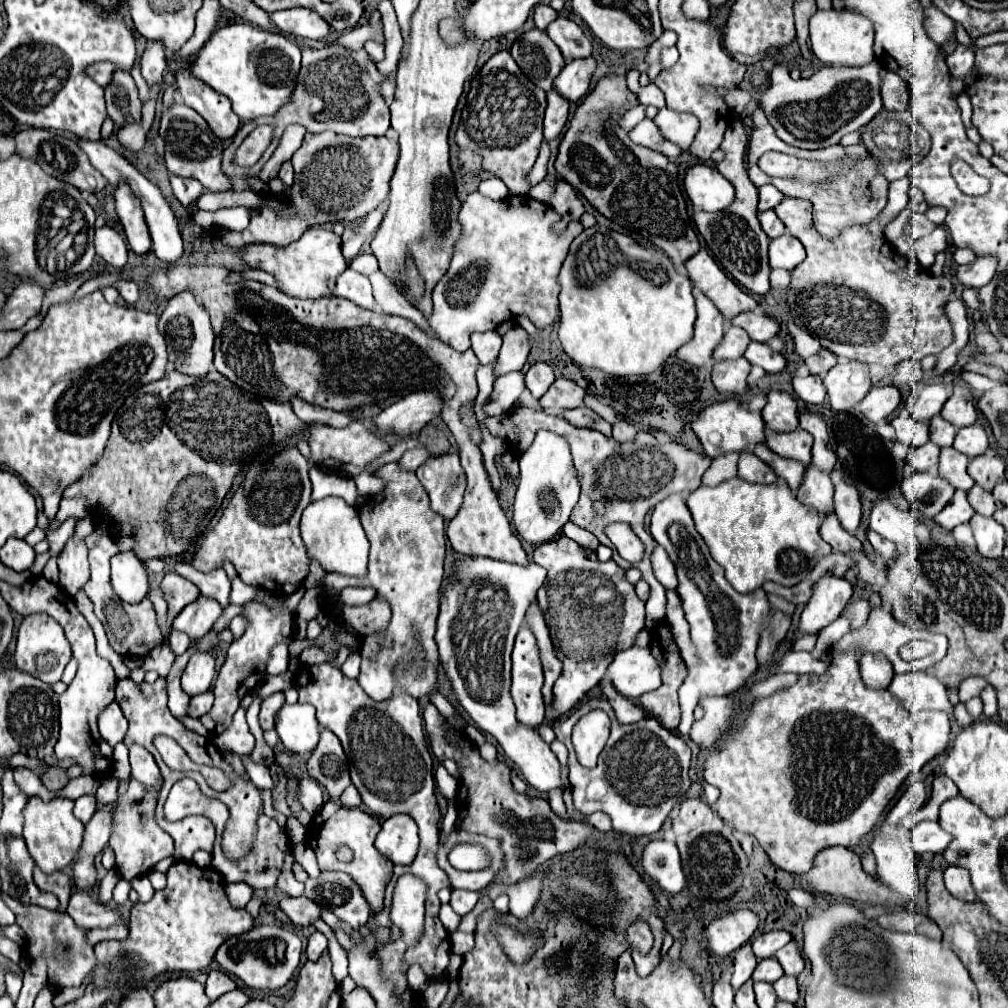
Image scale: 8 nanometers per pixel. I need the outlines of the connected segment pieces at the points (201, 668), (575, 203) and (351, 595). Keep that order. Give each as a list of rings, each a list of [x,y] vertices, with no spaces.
[[[194,653],[182,675],[182,689],[194,697],[206,693],[216,673],[216,661],[210,653]]]
[[[558,181],[556,193],[554,193],[550,205],[552,205],[552,209],[556,209],[562,215],[562,219],[554,224],[553,229],[556,232],[563,231],[572,219],[580,219],[584,213],[582,201],[578,199],[574,187],[568,185],[566,181]]]
[[[364,587],[364,589],[344,589],[340,593],[340,597],[348,605],[364,605],[364,603],[374,599],[374,591],[370,587]]]

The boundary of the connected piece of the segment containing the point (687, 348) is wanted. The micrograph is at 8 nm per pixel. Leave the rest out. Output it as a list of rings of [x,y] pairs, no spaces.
[[[694,289],[694,299],[698,309],[694,337],[678,349],[676,357],[694,367],[708,367],[712,365],[712,351],[718,347],[724,335],[724,317],[700,289]]]

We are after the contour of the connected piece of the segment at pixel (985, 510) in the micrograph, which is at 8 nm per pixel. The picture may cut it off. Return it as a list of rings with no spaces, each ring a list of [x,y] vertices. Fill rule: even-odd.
[[[974,485],[968,491],[968,501],[972,505],[972,509],[980,515],[992,515],[994,511],[998,511],[1002,507],[1000,501],[996,501],[988,491],[984,491],[980,485]]]

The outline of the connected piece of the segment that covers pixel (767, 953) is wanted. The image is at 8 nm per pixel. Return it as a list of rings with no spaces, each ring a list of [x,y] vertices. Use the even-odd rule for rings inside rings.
[[[770,931],[770,933],[764,933],[760,937],[756,937],[752,941],[752,947],[754,947],[754,955],[758,959],[768,959],[768,957],[774,957],[778,949],[782,949],[784,945],[788,945],[792,941],[792,935],[788,931]]]

